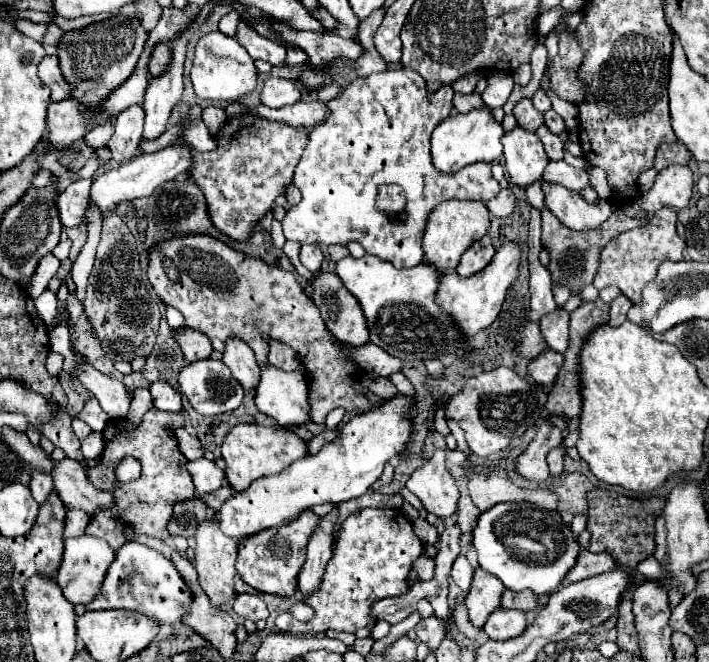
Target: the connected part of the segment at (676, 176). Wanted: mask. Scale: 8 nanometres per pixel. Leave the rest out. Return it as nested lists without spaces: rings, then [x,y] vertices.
[[[671,165],[659,171],[655,185],[635,197],[635,203],[641,205],[647,213],[657,213],[661,207],[669,205],[675,209],[683,209],[689,205],[693,195],[693,173],[689,167]]]

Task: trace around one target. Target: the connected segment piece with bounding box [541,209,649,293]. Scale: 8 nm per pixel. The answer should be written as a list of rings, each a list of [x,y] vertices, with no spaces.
[[[541,209],[541,217],[543,217],[543,235],[541,235],[541,243],[543,247],[549,251],[549,273],[553,283],[565,285],[567,289],[571,289],[573,293],[581,291],[585,285],[593,283],[593,277],[597,273],[599,267],[599,253],[601,249],[619,233],[629,231],[629,229],[637,229],[637,227],[645,227],[649,225],[649,219],[631,219],[627,217],[623,211],[613,213],[603,227],[591,229],[591,231],[573,231],[569,227],[563,227],[563,223],[559,223],[559,219],[555,219],[553,213],[549,213],[547,209]]]

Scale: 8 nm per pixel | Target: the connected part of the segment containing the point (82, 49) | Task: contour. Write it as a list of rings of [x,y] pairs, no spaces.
[[[123,13],[99,23],[91,23],[77,31],[67,31],[59,43],[57,57],[63,67],[63,75],[67,75],[67,81],[75,87],[71,97],[83,99],[83,103],[99,103],[99,99],[103,99],[111,87],[125,83],[125,79],[135,69],[147,37],[149,33],[141,27],[141,21]]]

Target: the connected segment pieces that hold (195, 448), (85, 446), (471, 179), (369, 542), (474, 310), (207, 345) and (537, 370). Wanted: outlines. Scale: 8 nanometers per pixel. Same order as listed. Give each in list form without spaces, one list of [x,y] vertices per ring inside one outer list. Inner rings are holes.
[[[173,429],[173,435],[175,435],[177,443],[179,443],[179,449],[183,449],[183,455],[189,461],[195,461],[195,459],[203,457],[203,445],[195,435],[187,433],[185,429]]]
[[[96,431],[82,439],[80,443],[83,456],[87,459],[97,458],[104,447],[103,436],[101,432]]]
[[[387,69],[383,73],[357,79],[345,87],[339,97],[327,103],[329,115],[309,133],[309,143],[299,165],[295,167],[293,183],[301,189],[303,201],[291,207],[281,221],[285,237],[291,241],[325,247],[357,241],[367,253],[387,259],[395,267],[413,267],[421,263],[421,237],[425,231],[425,221],[437,203],[453,197],[489,201],[501,191],[499,183],[491,175],[491,163],[473,163],[451,175],[443,175],[431,167],[431,131],[449,117],[453,107],[451,97],[453,89],[449,85],[443,85],[431,93],[425,79],[413,69]]]
[[[361,509],[349,515],[341,527],[339,543],[333,549],[333,559],[327,565],[319,591],[303,599],[315,609],[317,615],[311,621],[301,623],[289,613],[283,613],[275,619],[277,629],[287,635],[321,635],[327,629],[355,633],[363,627],[371,631],[377,623],[377,619],[371,615],[373,603],[409,591],[407,575],[421,553],[423,543],[415,535],[413,523],[401,509]]]
[[[509,241],[499,247],[495,257],[487,265],[487,271],[479,271],[479,275],[471,275],[471,277],[461,277],[457,273],[441,277],[439,295],[437,295],[439,305],[455,319],[455,323],[459,323],[459,329],[465,335],[465,339],[473,339],[477,331],[489,327],[497,319],[507,289],[519,277],[519,259],[521,259],[521,247],[515,241]]]
[[[187,327],[183,331],[175,331],[175,339],[181,345],[185,359],[201,361],[201,359],[207,359],[213,353],[209,337],[201,331],[195,331],[195,329]]]
[[[547,349],[547,351],[543,351],[543,355],[535,357],[529,363],[527,371],[529,371],[529,377],[533,377],[535,381],[545,383],[545,385],[551,387],[555,383],[555,377],[557,377],[561,365],[563,365],[563,355],[557,353],[557,351]]]

